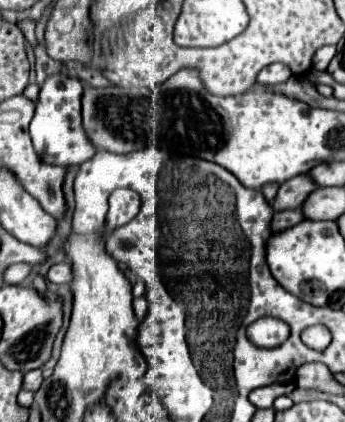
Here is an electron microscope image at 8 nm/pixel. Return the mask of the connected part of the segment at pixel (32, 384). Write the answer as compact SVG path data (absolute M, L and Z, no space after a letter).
M33 369L33 371L29 371L29 373L25 373L25 383L23 383L23 389L29 391L37 391L39 389L39 385L41 385L41 369Z

